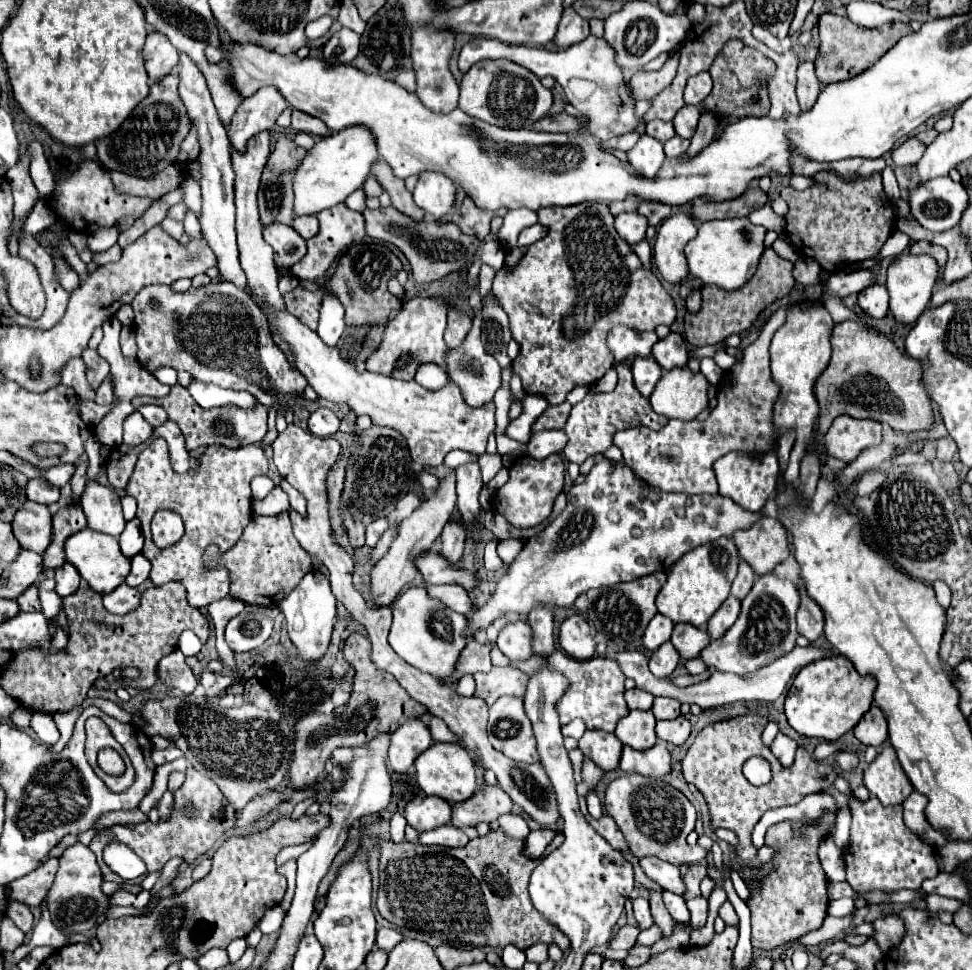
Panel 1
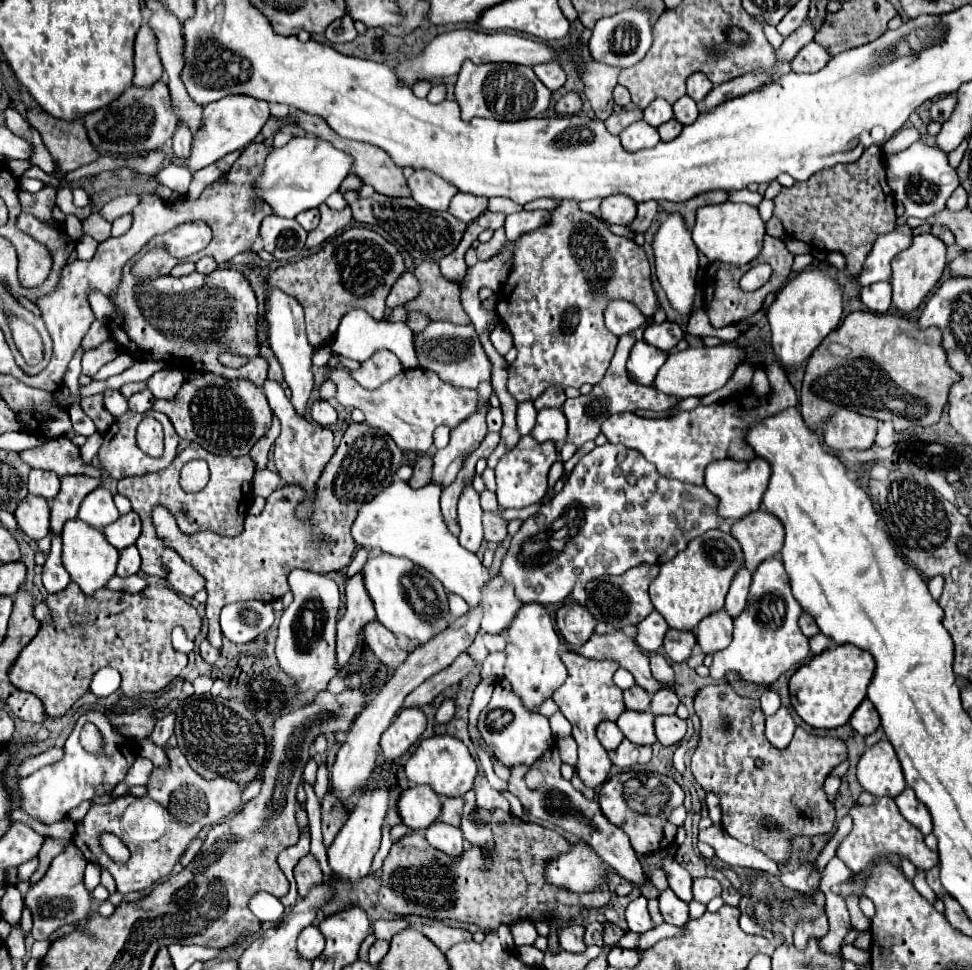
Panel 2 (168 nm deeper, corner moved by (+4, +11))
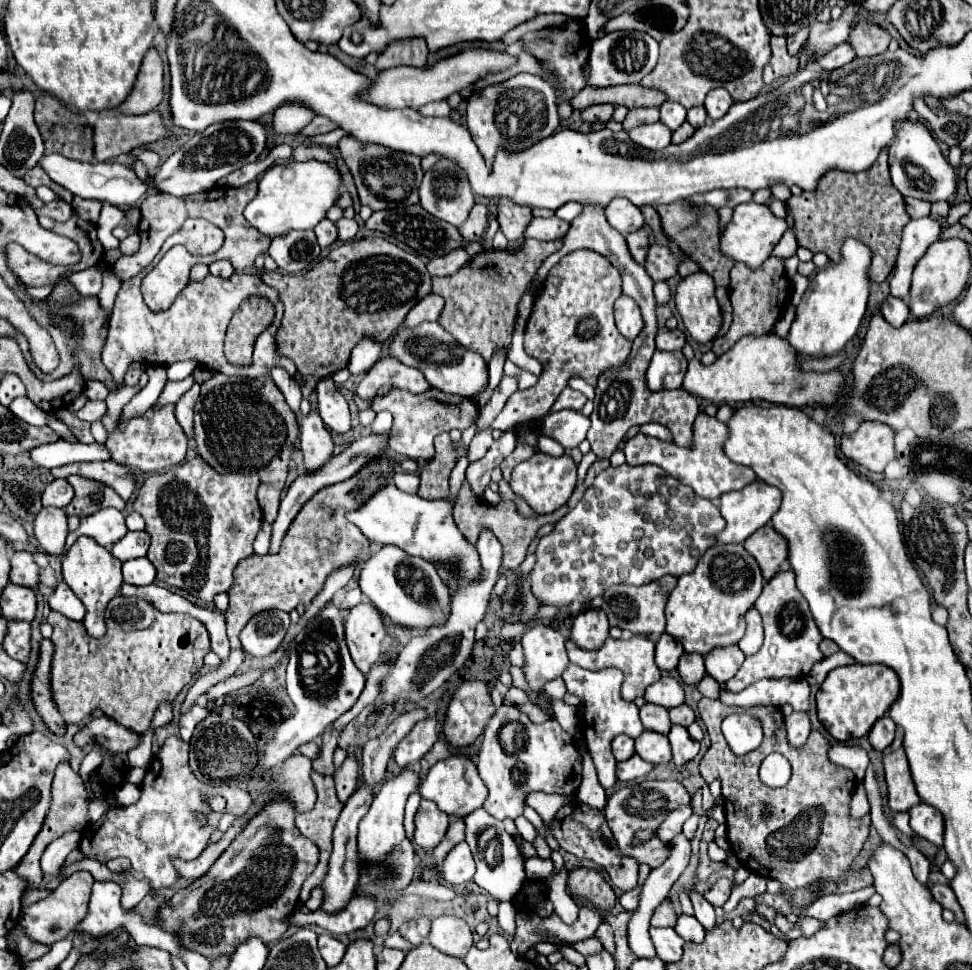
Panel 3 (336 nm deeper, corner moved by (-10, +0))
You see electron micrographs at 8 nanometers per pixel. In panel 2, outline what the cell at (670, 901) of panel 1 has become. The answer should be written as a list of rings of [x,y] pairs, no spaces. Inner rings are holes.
[[[671,889],[661,891],[659,909],[661,909],[661,915],[663,915],[665,923],[685,925],[689,921],[689,905],[685,901],[681,901]]]

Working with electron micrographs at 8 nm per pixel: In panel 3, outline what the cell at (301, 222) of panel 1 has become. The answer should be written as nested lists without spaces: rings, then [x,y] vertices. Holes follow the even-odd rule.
[[[323,218],[323,220],[315,226],[315,234],[317,234],[319,246],[321,246],[321,248],[327,248],[329,244],[333,244],[333,242],[337,240],[337,226],[335,226],[335,222]]]

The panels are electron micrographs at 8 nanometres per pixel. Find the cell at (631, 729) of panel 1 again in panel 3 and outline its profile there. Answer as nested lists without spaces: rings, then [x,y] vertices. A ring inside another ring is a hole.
[[[645,730],[637,740],[635,740],[635,752],[651,764],[667,764],[671,760],[671,746],[667,736],[655,734],[651,730]]]

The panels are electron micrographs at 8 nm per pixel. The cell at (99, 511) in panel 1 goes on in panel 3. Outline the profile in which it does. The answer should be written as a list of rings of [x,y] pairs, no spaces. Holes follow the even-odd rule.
[[[105,508],[105,510],[99,510],[99,512],[91,514],[91,516],[85,516],[81,520],[79,528],[68,534],[64,552],[74,544],[74,540],[82,535],[95,538],[103,548],[109,550],[125,534],[127,534],[125,516],[115,508]]]

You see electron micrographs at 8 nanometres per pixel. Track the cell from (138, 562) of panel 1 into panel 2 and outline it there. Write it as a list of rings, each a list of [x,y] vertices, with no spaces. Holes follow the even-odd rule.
[[[135,545],[127,547],[121,551],[121,559],[119,559],[119,565],[117,565],[117,575],[119,577],[129,577],[129,575],[135,575],[139,571],[139,551]]]

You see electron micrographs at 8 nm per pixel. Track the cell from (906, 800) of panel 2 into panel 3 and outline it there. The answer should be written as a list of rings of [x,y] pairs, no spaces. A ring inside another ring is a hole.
[[[923,802],[911,808],[911,828],[931,844],[943,846],[943,816],[939,816],[937,808]]]

